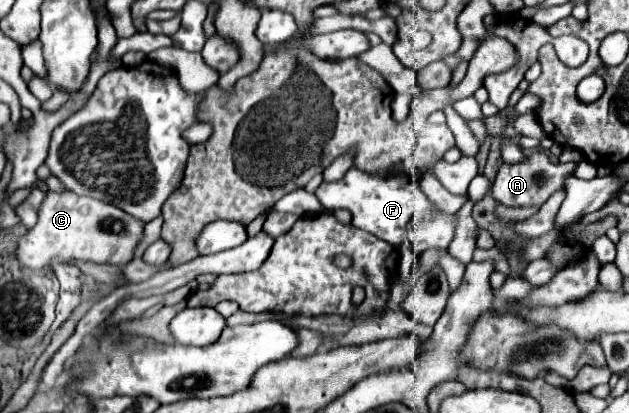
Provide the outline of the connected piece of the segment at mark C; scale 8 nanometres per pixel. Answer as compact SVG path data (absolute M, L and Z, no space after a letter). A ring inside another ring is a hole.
M68 188L62 192L48 190L40 206L36 226L18 240L16 258L30 270L42 270L52 266L56 260L62 264L72 260L96 264L128 264L132 260L136 242L142 238L142 228L144 222L132 218L112 204L72 194ZM116 222L120 222L120 226L116 226Z

